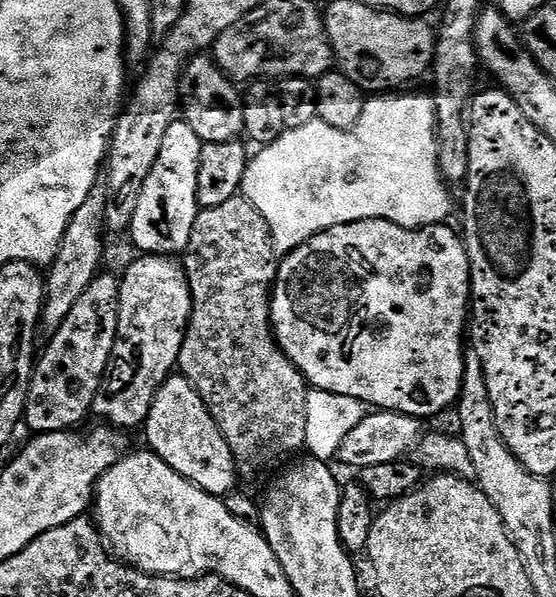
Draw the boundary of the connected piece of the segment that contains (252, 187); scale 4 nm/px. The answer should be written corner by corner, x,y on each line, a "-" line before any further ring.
408,92
403,94
376,94
365,99
364,109
355,124
350,128
335,128
319,118
306,122
306,126
289,128
282,133
273,144
265,144
260,152
251,157
246,166
246,174
240,183
240,192
253,206
266,218
266,222
272,231
272,242
280,254
287,254
296,249
299,244
305,244
312,236
319,232
325,232
339,224
349,224
359,220
389,220
403,228
429,228
432,224
445,223
452,212
452,196
449,185
445,183
443,174
439,170
439,146
437,144
436,110
435,102
431,95
423,96
420,92

